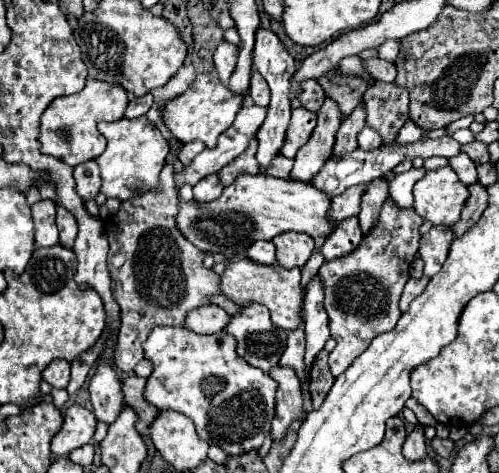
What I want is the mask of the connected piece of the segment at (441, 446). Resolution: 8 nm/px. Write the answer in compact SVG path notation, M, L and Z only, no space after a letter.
M435 437L435 439L431 441L431 447L433 447L433 451L435 451L439 457L449 457L451 451L453 451L453 441L451 441L451 439L439 439L439 437Z

